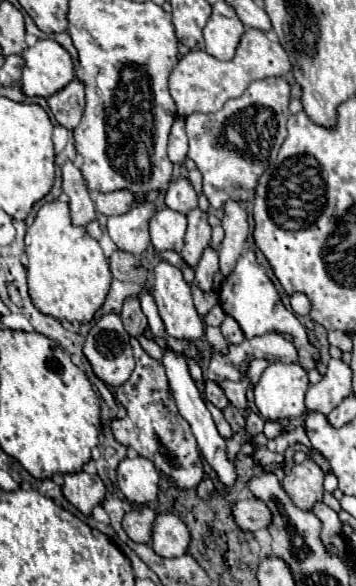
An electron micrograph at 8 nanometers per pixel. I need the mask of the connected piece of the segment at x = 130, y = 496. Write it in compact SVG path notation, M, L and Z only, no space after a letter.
M143 456L125 458L117 468L117 488L129 502L149 504L157 500L159 472L153 462Z

